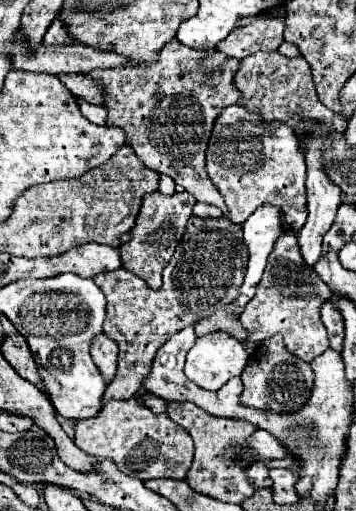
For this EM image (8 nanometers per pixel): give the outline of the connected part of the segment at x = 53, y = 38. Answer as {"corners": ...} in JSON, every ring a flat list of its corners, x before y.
{"corners":[[55,18,53,24,49,26,45,38,43,38,43,44,45,44,45,46,55,46,55,44,73,44,73,40,69,38,67,30,63,28,63,22]]}

